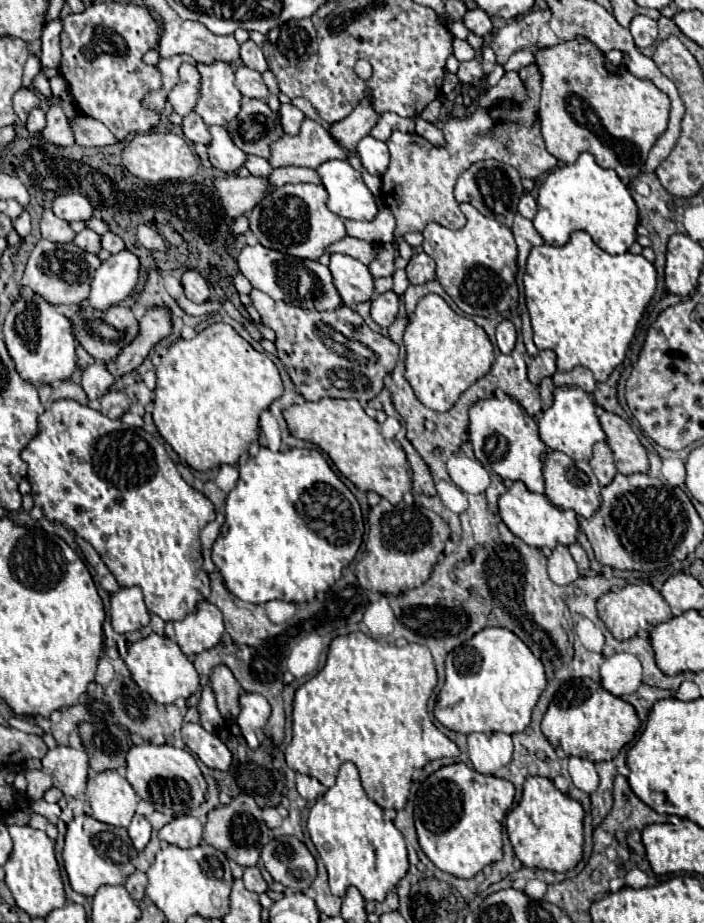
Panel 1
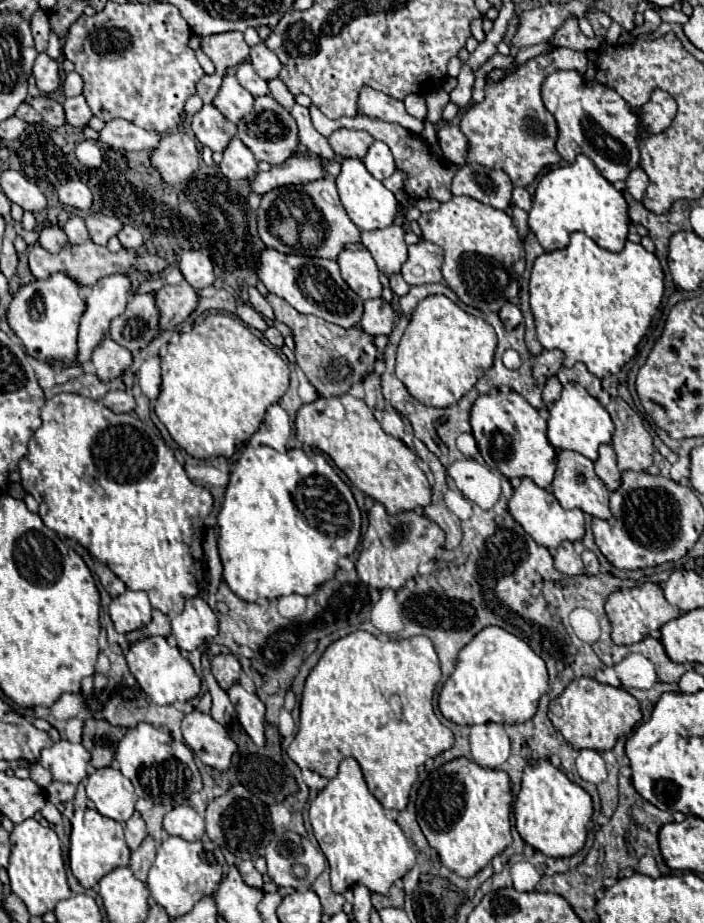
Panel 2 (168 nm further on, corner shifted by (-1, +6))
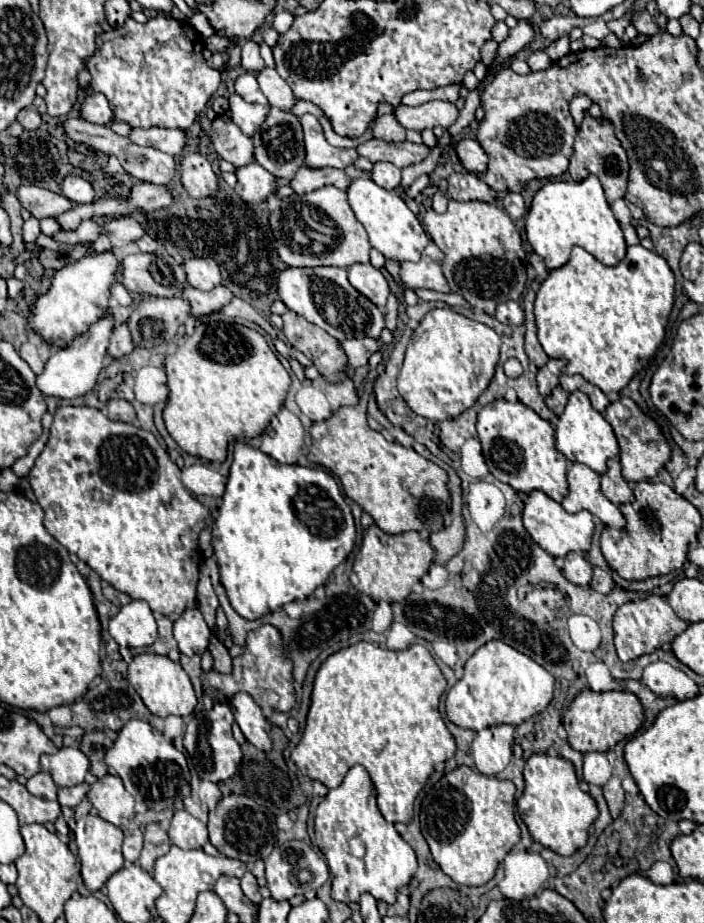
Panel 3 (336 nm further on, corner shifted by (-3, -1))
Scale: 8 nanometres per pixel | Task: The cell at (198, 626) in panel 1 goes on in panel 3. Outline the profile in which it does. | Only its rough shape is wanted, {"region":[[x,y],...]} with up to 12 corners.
{"region":[[199,609],[175,621],[179,651],[203,655],[211,631]]}

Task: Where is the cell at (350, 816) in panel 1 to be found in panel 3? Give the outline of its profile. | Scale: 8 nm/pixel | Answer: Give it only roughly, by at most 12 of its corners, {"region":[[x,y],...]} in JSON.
{"region":[[353,765],[317,805],[315,839],[341,903],[395,903],[415,851]]}

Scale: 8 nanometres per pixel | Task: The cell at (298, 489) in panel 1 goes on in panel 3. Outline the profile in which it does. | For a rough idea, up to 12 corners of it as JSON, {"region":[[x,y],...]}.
{"region":[[237,443],[213,549],[231,607],[307,599],[355,547],[325,469]]}

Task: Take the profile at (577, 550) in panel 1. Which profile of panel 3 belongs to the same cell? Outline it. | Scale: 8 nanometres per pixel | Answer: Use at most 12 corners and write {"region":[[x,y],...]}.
{"region":[[593,567],[591,587],[603,595],[613,589],[613,579]]}

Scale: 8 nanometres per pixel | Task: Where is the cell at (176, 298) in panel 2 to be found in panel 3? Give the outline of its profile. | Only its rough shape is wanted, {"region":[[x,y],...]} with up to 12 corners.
{"region":[[185,285],[181,299],[197,317],[219,311],[233,293],[223,285],[199,291]]}

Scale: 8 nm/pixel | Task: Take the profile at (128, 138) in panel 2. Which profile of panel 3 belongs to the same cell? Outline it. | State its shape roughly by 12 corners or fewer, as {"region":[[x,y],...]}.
{"region":[[131,129],[129,141],[179,155],[181,129]]}

